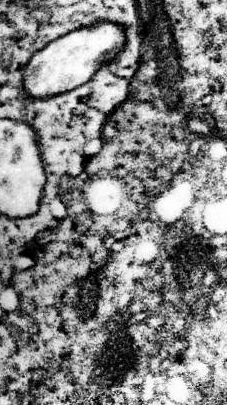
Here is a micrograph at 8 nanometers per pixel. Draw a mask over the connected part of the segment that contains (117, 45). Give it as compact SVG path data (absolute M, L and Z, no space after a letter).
M100 20L92 26L82 26L52 40L32 56L32 60L24 68L24 88L28 90L28 94L32 94L32 98L48 98L52 94L74 90L76 86L88 82L100 66L116 58L124 48L126 34L122 24Z

